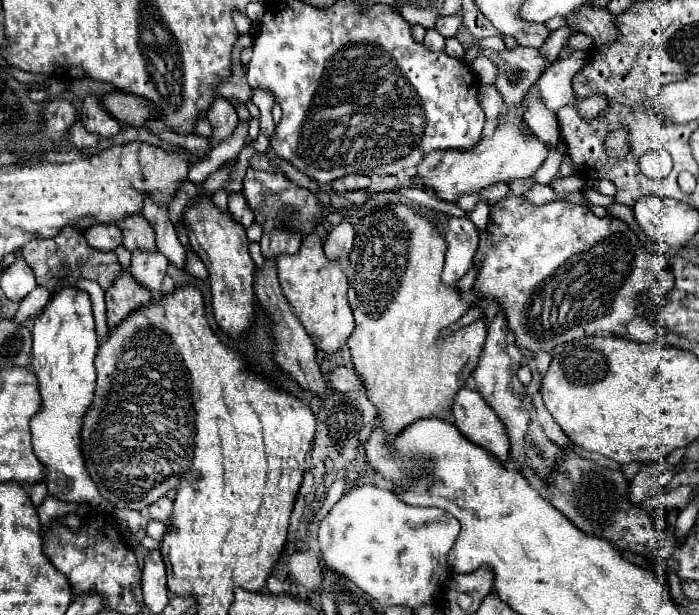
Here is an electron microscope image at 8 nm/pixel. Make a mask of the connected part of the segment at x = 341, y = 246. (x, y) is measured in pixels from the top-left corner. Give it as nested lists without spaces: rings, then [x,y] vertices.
[[[341,221],[337,227],[333,227],[329,231],[327,243],[323,247],[327,259],[345,261],[349,257],[349,253],[353,251],[353,237],[355,237],[355,231],[353,231],[351,223]]]

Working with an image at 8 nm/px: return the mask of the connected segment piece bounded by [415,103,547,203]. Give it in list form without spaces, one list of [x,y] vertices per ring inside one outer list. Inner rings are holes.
[[[523,105],[507,111],[499,117],[499,125],[491,139],[481,139],[475,145],[475,151],[431,151],[417,165],[415,181],[419,187],[433,189],[441,201],[455,203],[463,193],[479,193],[495,183],[511,183],[513,179],[531,177],[547,157],[547,145],[535,135],[525,137],[521,133],[523,123]]]

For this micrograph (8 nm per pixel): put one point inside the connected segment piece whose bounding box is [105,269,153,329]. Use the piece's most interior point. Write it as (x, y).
(125, 298)

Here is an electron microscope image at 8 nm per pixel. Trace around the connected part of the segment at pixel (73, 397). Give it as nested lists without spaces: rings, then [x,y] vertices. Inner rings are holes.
[[[65,287],[55,293],[35,319],[33,327],[33,359],[31,367],[39,381],[41,407],[31,417],[33,453],[45,467],[45,485],[49,497],[63,503],[89,503],[97,511],[105,511],[109,503],[101,497],[91,481],[81,451],[81,427],[85,411],[93,403],[95,389],[95,355],[97,335],[91,311],[91,299],[85,291]]]

